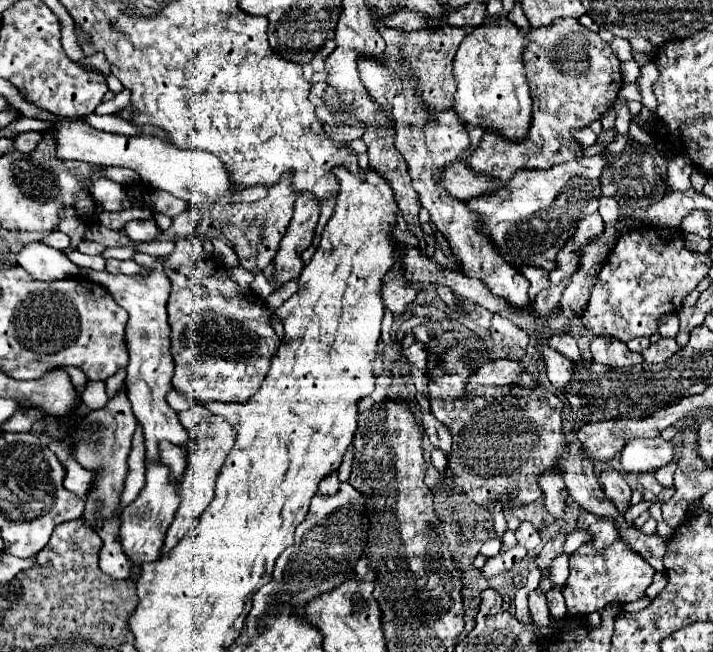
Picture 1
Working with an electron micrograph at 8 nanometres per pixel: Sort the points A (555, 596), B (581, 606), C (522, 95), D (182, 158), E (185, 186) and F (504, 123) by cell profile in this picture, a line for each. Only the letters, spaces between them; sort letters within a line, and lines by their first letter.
A
B
C F
D E

